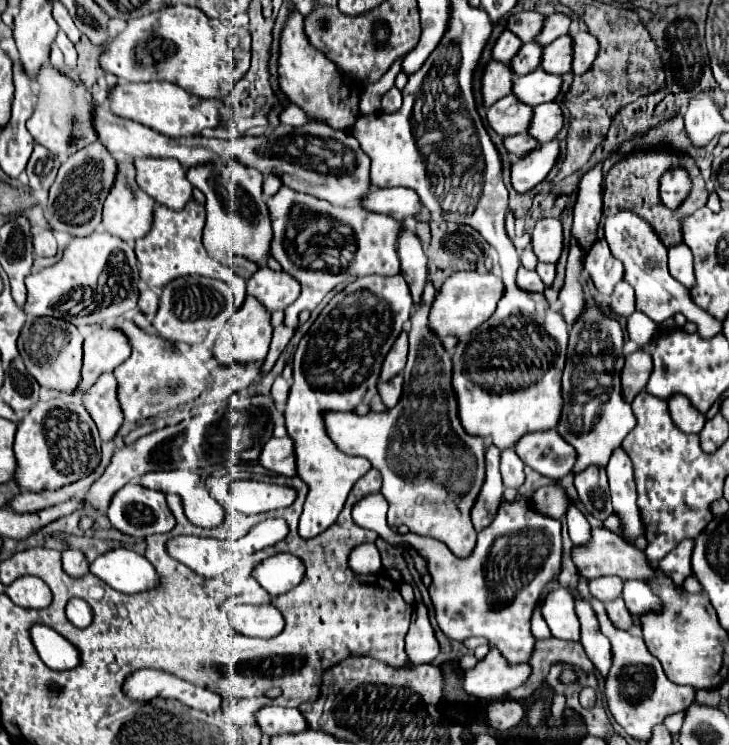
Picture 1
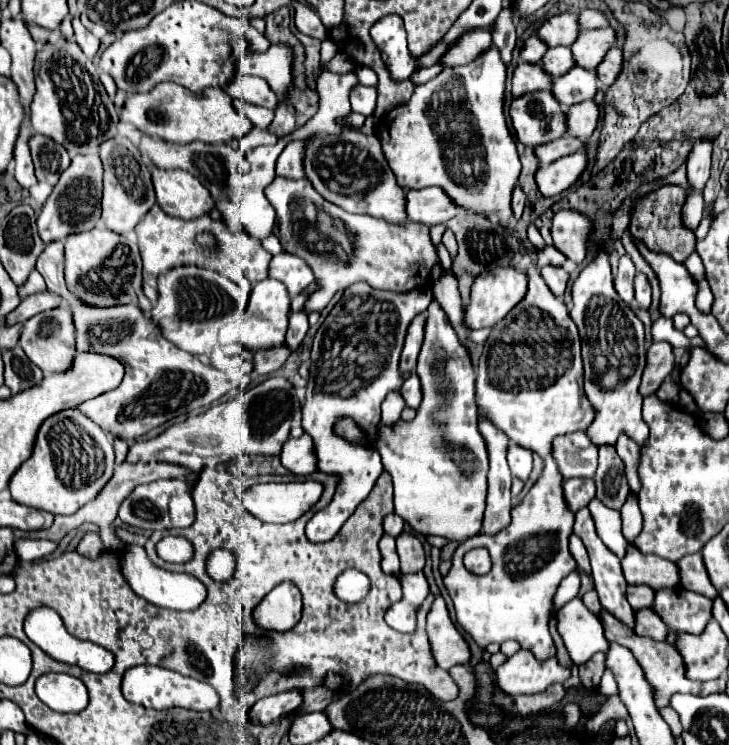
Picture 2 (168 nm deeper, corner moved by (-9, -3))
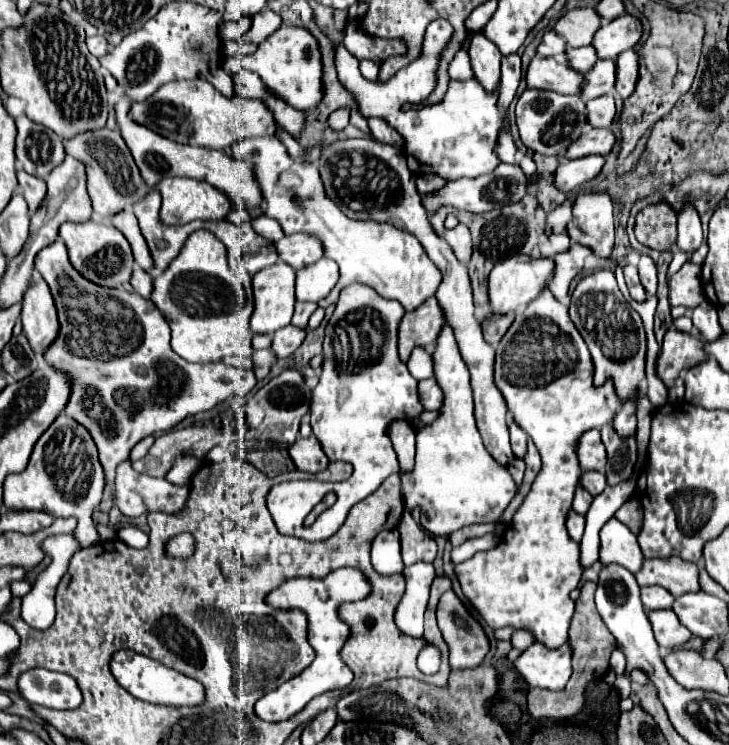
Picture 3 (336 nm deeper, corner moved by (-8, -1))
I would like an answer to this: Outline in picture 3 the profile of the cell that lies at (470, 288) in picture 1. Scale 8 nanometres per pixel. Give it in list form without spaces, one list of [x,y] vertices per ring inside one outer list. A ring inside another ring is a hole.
[[[516,254],[504,262],[498,262],[488,278],[488,294],[490,294],[492,312],[504,316],[504,314],[522,310],[542,290],[546,290],[552,274],[554,274],[554,260],[552,258],[532,258],[526,254]]]

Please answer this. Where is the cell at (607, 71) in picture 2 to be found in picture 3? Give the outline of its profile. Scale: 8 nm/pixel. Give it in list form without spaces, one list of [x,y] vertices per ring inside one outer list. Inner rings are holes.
[[[626,50],[616,58],[616,92],[622,100],[632,96],[632,90],[636,90],[636,78],[638,78],[638,54],[634,50]]]

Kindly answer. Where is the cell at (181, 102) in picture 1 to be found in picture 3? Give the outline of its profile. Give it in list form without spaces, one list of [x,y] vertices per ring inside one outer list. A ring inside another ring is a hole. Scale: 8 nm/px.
[[[206,80],[168,82],[168,84],[160,86],[160,88],[156,90],[156,94],[152,94],[152,98],[146,98],[144,102],[132,102],[130,116],[132,116],[138,124],[148,126],[148,128],[154,130],[156,134],[164,134],[164,138],[170,138],[170,140],[174,140],[174,142],[178,142],[178,144],[202,146],[202,148],[222,150],[222,152],[228,152],[236,142],[244,140],[244,138],[252,138],[252,136],[274,136],[274,134],[276,134],[276,128],[278,128],[272,110],[268,110],[268,106],[266,106],[262,100],[242,98],[242,96],[226,98],[226,96],[222,96],[212,84],[208,84]]]

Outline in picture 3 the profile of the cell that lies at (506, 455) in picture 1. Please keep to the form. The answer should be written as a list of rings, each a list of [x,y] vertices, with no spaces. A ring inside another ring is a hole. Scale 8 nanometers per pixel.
[[[508,416],[508,428],[510,428],[510,442],[512,442],[514,456],[516,456],[516,458],[524,458],[524,456],[526,456],[528,436],[524,434],[524,430],[520,430],[520,426],[516,426],[516,422],[512,422],[510,416]]]

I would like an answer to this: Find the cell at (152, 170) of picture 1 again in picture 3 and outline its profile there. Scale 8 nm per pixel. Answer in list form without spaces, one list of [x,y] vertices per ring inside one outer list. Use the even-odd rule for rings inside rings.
[[[162,178],[158,190],[162,194],[160,222],[166,226],[182,226],[192,220],[224,220],[234,208],[232,200],[222,190],[194,178]]]

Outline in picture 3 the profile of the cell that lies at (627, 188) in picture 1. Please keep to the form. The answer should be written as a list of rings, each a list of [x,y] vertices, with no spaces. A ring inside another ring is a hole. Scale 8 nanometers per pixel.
[[[668,204],[646,206],[636,216],[634,232],[638,242],[648,248],[672,250],[676,246],[676,214]]]

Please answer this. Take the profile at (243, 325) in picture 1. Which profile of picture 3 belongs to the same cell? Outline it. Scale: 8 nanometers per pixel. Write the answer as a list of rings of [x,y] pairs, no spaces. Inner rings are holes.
[[[276,262],[252,276],[254,314],[252,330],[256,334],[274,334],[290,324],[294,314],[294,270],[286,262]]]

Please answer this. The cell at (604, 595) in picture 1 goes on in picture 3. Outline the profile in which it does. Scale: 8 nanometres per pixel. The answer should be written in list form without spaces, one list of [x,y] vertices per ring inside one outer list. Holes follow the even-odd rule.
[[[648,586],[642,588],[642,602],[646,610],[668,610],[668,608],[660,608],[660,606],[672,606],[676,598],[672,594],[668,594],[668,590],[660,588],[660,586]]]

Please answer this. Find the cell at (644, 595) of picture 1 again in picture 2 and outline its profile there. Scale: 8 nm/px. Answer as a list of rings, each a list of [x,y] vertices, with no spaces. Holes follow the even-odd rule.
[[[681,586],[661,588],[655,592],[653,612],[661,616],[671,632],[699,634],[711,618],[711,600]]]

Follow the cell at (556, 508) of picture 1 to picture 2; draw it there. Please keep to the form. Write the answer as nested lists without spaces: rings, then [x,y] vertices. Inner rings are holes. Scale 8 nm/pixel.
[[[571,478],[563,484],[565,502],[571,512],[577,512],[579,508],[587,506],[589,500],[595,496],[595,484],[591,478]]]

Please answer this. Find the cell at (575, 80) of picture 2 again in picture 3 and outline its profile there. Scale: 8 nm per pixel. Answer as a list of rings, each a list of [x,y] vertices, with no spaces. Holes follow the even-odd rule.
[[[600,60],[596,66],[586,74],[586,84],[582,88],[580,98],[598,98],[604,94],[614,92],[616,84],[616,62],[614,60]]]

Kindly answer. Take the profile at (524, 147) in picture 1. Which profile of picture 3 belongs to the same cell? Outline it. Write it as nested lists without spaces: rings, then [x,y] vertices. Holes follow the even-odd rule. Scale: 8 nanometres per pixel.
[[[588,128],[584,138],[578,138],[566,152],[568,158],[584,158],[590,154],[610,154],[616,144],[616,136],[612,130],[606,128]]]

